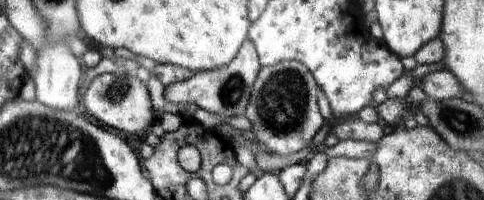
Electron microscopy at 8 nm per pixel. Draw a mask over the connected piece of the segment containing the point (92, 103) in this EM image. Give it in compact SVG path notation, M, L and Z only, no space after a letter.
M102 73L94 77L82 95L82 110L94 116L106 128L121 130L144 138L158 118L152 112L146 84L136 78L134 73Z

